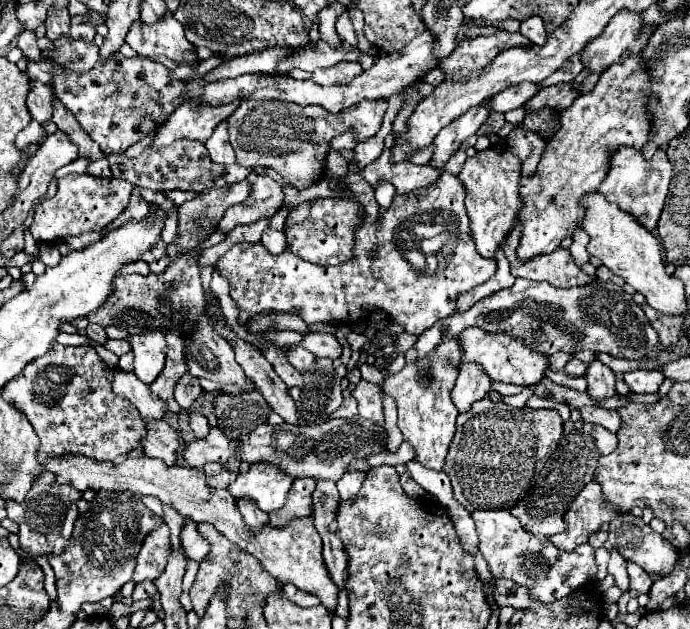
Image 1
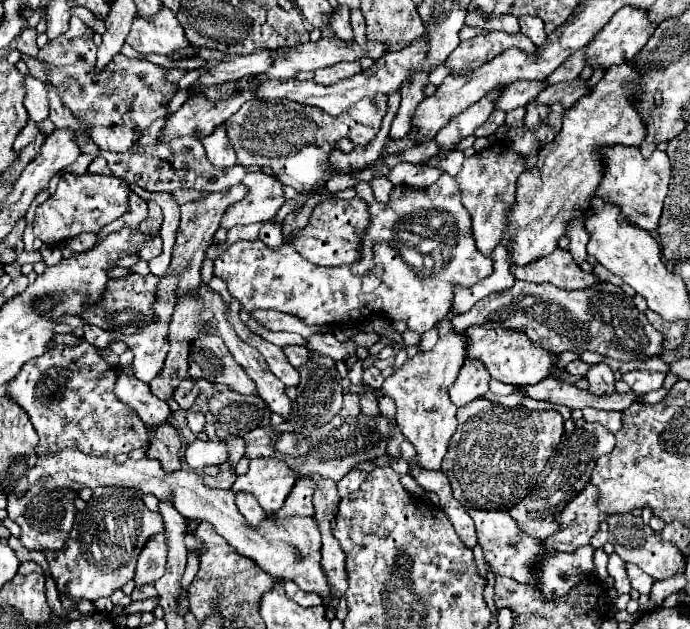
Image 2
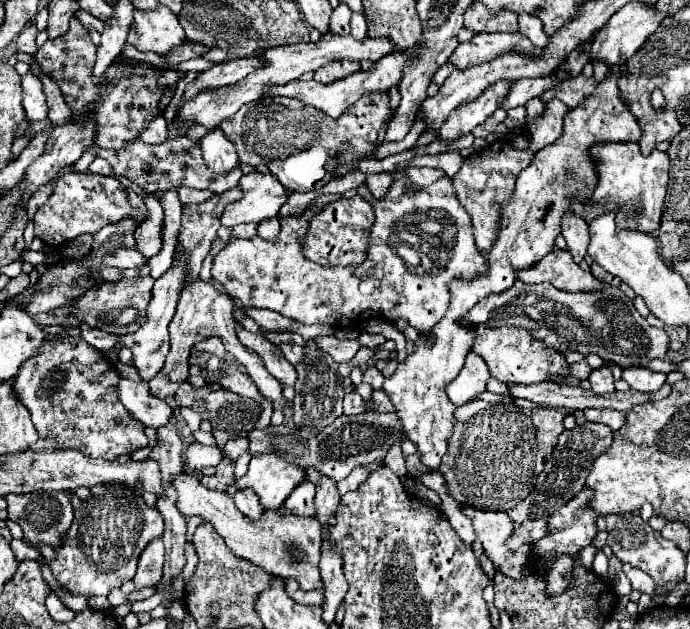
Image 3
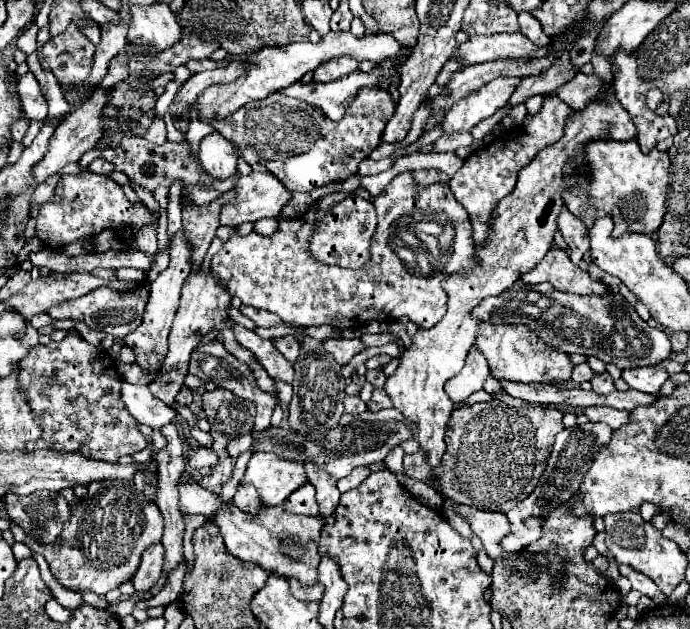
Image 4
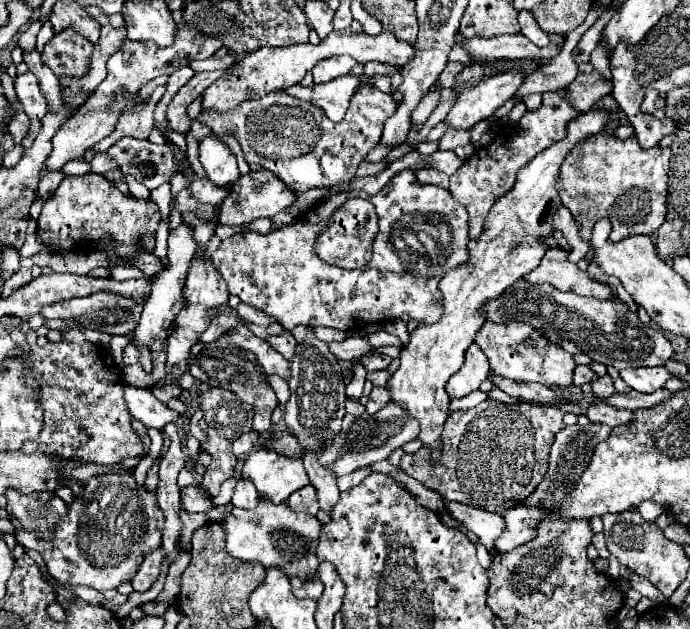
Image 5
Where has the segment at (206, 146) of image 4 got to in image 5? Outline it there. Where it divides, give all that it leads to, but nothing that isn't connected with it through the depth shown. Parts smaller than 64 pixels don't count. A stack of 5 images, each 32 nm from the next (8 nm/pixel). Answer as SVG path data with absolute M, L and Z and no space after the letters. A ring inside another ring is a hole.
M206 138L200 144L200 162L206 170L208 180L216 186L234 184L240 178L236 156L224 142L216 138Z

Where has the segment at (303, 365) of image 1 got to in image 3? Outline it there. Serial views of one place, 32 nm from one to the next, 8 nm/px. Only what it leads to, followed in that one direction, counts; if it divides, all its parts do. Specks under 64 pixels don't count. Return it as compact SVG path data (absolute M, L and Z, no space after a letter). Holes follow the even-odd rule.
M284 342L284 344L278 344L278 348L282 350L282 354L286 356L286 360L290 364L300 364L302 362L302 356L304 356L304 346L300 344L294 344L294 342Z

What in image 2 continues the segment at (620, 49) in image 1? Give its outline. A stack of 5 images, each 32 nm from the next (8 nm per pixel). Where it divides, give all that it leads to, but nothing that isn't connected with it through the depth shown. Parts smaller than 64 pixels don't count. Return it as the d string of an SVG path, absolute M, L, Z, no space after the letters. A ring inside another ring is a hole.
M624 6L624 8L620 8L610 18L610 22L594 36L594 40L588 44L588 48L586 48L586 60L588 60L588 64L592 68L596 68L596 66L610 68L614 64L622 64L624 60L632 58L634 54L638 54L642 50L642 46L654 34L656 26L658 26L656 22L648 20L648 10L636 8L636 6Z

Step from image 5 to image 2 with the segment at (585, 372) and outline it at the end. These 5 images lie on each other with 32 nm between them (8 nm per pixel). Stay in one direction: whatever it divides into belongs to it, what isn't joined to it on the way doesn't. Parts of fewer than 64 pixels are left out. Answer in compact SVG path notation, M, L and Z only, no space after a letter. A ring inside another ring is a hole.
M582 360L570 362L570 364L566 366L566 372L568 372L570 375L578 376L578 378L584 378L588 370L590 370L590 365L588 365L586 362L582 362Z

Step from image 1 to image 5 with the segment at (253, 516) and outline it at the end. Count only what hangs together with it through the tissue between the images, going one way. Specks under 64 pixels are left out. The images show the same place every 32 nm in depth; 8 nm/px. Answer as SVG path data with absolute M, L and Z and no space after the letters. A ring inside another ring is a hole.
M240 478L234 486L234 496L232 496L232 504L234 506L244 506L244 508L254 508L258 504L258 490L256 486L248 480L248 478Z

